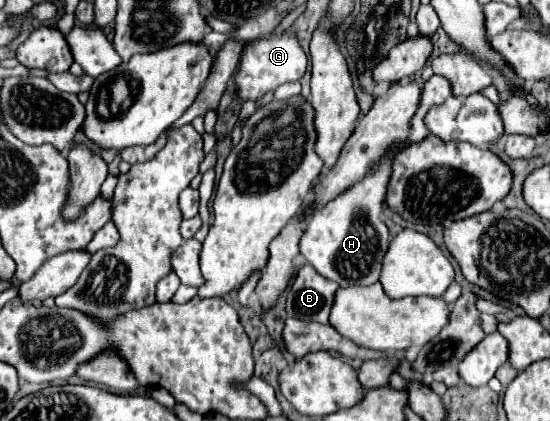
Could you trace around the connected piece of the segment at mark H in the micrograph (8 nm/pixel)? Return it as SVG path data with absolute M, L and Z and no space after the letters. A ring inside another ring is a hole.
M432 76L422 86L420 106L410 122L408 138L404 142L394 142L386 150L382 160L370 166L370 172L360 182L352 184L348 190L338 194L326 206L316 208L316 214L312 214L312 222L308 222L308 230L300 240L300 252L324 278L340 286L354 286L354 284L370 286L380 278L382 260L390 244L390 234L386 224L380 220L380 214L382 214L382 204L386 200L386 186L392 174L392 162L398 152L406 150L412 144L420 144L430 134L428 126L424 124L424 116L432 106L442 104L448 96L452 96L448 80L442 76ZM360 212L364 214L360 216Z

